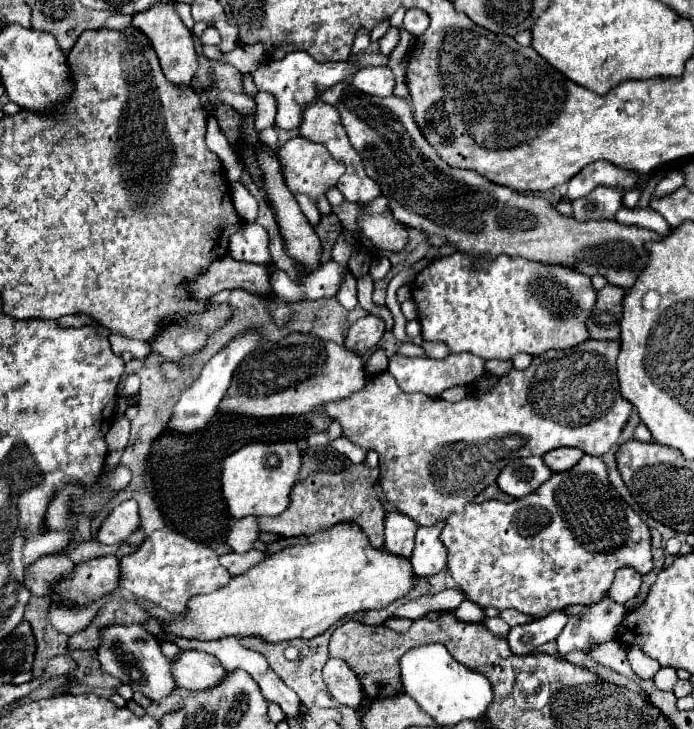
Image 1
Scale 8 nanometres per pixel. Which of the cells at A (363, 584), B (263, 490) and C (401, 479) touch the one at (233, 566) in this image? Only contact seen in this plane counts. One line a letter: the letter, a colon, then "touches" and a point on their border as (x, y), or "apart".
A: touches (250, 567)
B: apart
C: apart

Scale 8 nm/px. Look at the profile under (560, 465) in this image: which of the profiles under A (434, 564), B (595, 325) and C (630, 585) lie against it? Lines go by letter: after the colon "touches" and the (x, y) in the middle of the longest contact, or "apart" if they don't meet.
A: apart
B: apart
C: apart

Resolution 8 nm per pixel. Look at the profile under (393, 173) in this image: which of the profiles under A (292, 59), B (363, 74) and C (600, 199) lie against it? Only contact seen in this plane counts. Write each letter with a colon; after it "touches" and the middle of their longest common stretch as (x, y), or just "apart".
A: touches (328, 87)
B: touches (368, 93)
C: touches (591, 220)

